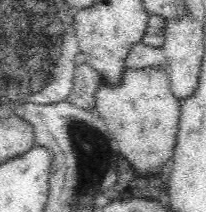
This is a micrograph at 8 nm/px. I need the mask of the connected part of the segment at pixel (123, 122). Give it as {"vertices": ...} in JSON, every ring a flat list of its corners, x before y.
{"vertices":[[160,66,124,69,120,85,110,85,100,79,94,92,94,112,106,122,116,138,117,146,130,165,150,175,164,161,170,163,179,128,180,104,170,89,170,74]]}

